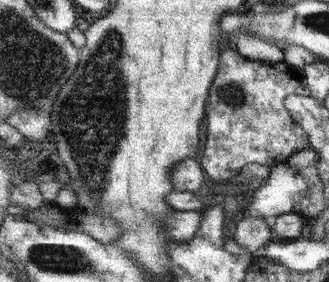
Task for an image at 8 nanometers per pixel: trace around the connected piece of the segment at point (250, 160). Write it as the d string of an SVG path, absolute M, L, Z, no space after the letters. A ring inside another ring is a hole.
M233 45L222 52L222 66L210 87L206 104L207 142L199 161L210 179L232 182L246 164L272 167L311 149L309 134L285 105L289 94L311 96L302 68L288 66L284 61L256 61L233 49Z

